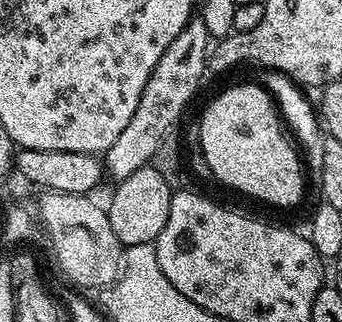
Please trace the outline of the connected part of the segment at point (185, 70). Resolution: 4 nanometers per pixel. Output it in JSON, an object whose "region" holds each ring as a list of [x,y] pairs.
{"region":[[[191,17],[188,25],[180,29],[176,41],[164,49],[164,57],[156,61],[156,69],[152,69],[152,77],[148,77],[144,93],[140,93],[140,105],[136,105],[132,121],[128,121],[124,133],[120,133],[120,137],[116,137],[116,141],[112,141],[104,153],[104,171],[109,178],[111,175],[114,181],[121,181],[132,177],[136,169],[147,166],[153,160],[156,149],[160,149],[160,141],[164,141],[164,137],[175,130],[174,122],[181,117],[182,110],[197,93],[202,74],[207,74],[211,47],[212,40],[208,29],[204,29],[202,18]]]}

